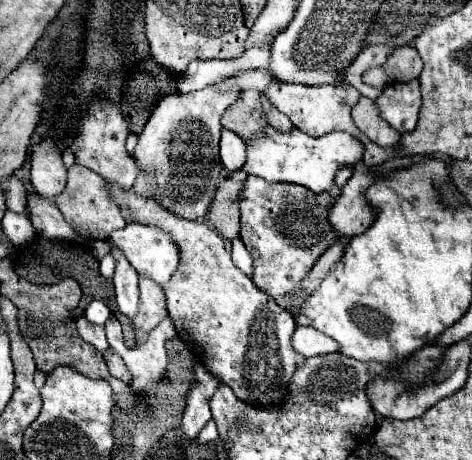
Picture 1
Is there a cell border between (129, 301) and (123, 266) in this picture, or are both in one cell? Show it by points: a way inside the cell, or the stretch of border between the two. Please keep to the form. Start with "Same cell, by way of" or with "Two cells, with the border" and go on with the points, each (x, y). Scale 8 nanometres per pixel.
Same cell, by way of (120, 290)

